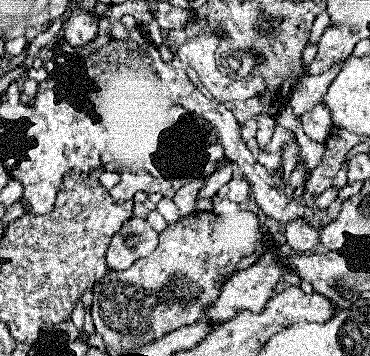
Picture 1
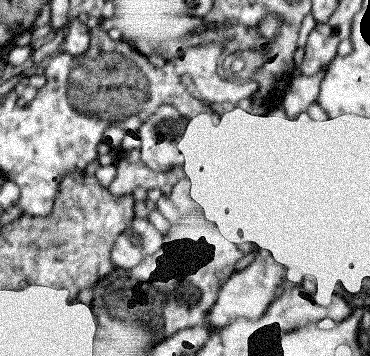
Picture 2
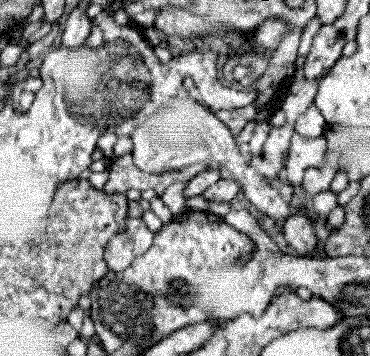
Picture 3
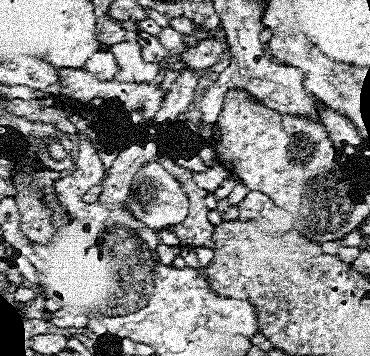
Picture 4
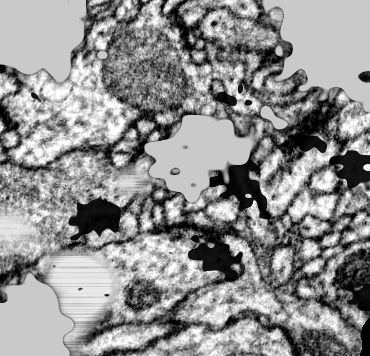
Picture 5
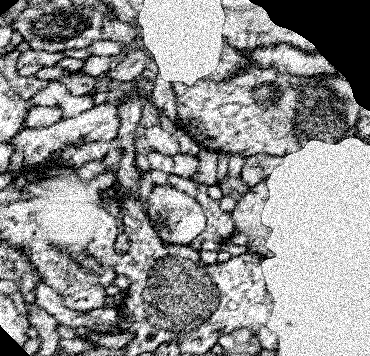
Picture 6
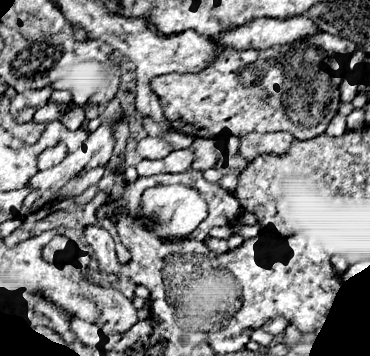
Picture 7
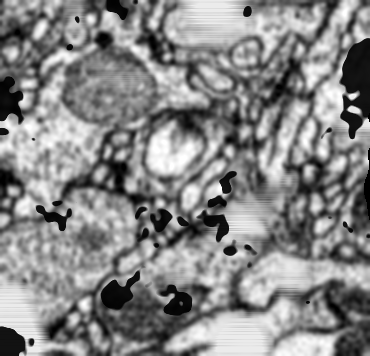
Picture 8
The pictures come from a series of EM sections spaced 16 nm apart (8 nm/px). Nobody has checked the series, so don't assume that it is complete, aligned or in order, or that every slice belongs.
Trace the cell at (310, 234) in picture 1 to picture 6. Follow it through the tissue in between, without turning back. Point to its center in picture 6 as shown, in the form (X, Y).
(128, 69)

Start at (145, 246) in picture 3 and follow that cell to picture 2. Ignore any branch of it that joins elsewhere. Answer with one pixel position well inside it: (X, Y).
(135, 246)

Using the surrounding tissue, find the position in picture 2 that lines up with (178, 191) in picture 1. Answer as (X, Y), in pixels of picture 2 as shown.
(174, 187)

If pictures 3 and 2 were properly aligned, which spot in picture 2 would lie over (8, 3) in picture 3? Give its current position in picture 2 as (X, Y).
(15, 9)

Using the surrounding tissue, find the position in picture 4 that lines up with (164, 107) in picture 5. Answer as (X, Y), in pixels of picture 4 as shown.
(139, 242)

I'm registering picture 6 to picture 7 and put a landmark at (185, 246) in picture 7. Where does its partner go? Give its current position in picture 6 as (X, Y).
(180, 252)

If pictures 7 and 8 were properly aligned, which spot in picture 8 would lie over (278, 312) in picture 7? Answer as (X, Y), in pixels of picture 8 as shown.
(29, 112)

